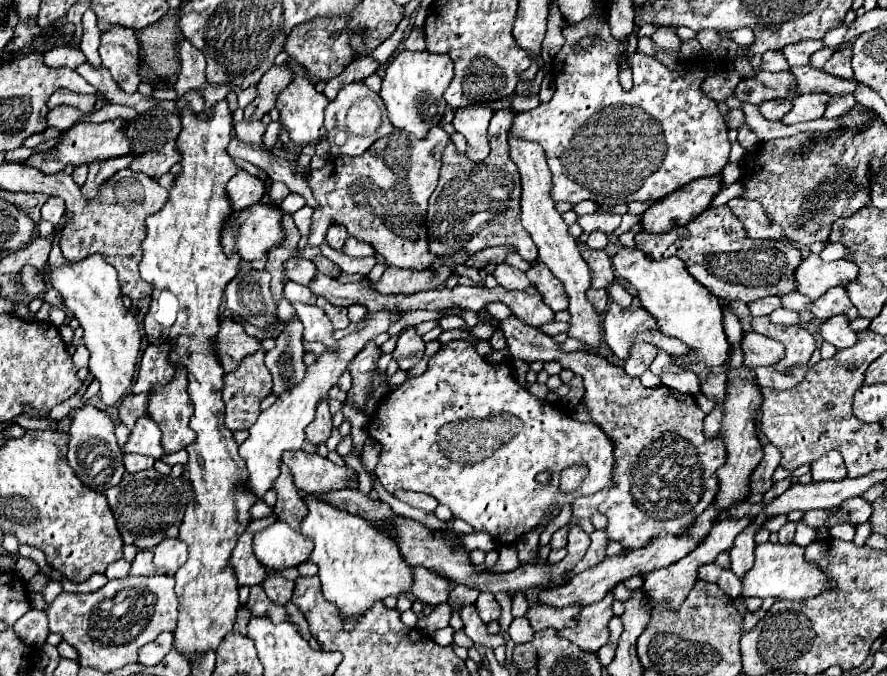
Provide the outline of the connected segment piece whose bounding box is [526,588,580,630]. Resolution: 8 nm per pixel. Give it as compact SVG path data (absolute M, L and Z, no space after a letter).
M536 588L536 590L530 590L526 592L526 598L530 602L530 608L526 612L526 618L530 620L530 626L534 630L546 630L546 628L566 628L566 626L572 626L576 622L576 616L580 612L580 608L562 608L562 610L554 610L554 608L548 608L548 606L540 606L536 602L536 596L542 588Z

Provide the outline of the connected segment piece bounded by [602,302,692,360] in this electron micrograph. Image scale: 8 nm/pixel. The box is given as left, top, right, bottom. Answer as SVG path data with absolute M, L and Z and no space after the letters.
M610 304L606 314L604 314L604 322L602 322L602 328L604 328L604 340L606 344L610 346L610 350L620 358L620 360L628 360L630 356L630 348L636 344L636 342L648 342L652 346L656 346L658 350L666 350L668 354L672 356L688 356L692 350L682 342L682 340L676 340L676 338L670 338L666 334L660 332L658 328L658 322L654 320L654 316L648 314L648 310L644 310L642 306L628 306L628 308L620 308L618 304Z

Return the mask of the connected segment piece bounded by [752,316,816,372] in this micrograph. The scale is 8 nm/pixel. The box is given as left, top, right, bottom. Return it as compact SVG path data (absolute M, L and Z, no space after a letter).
M762 316L762 318L754 318L752 330L760 332L764 336L770 336L770 338L774 338L786 346L784 358L778 360L774 366L780 372L788 370L794 364L808 362L812 352L816 350L814 336L802 326L778 326L778 324L772 324L770 318Z

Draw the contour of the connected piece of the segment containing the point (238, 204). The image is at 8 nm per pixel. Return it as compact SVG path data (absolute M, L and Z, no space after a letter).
M240 170L228 182L228 198L232 200L232 206L236 212L260 202L264 192L266 192L264 180L260 180L258 176L250 176L244 170Z

